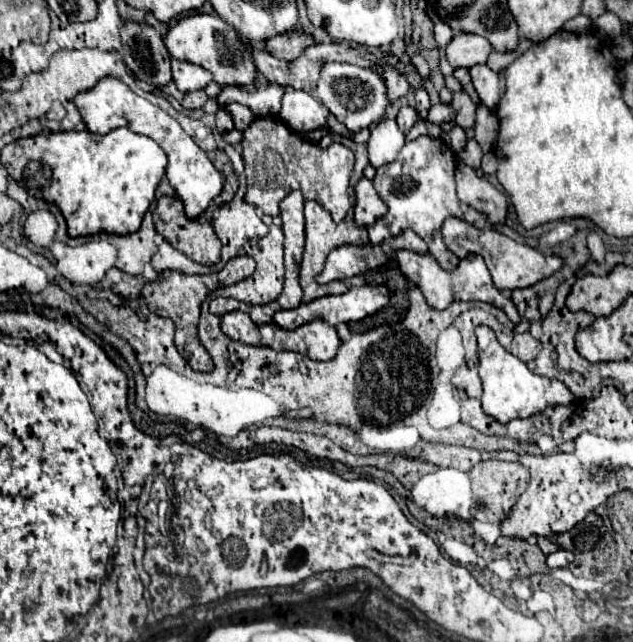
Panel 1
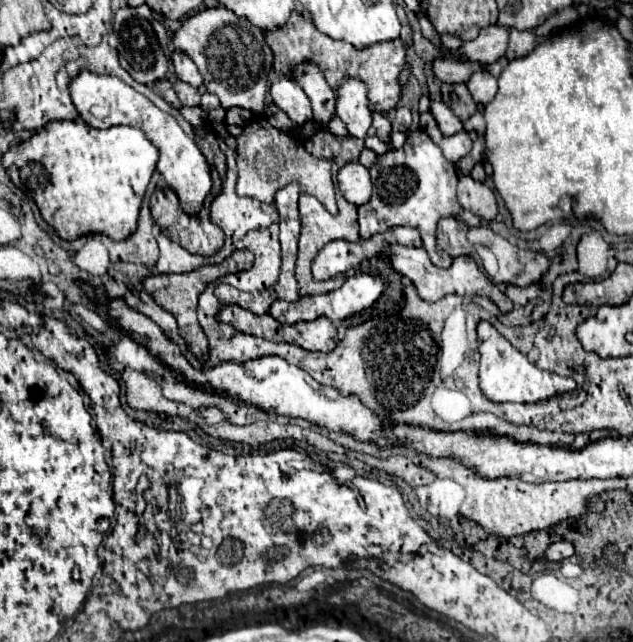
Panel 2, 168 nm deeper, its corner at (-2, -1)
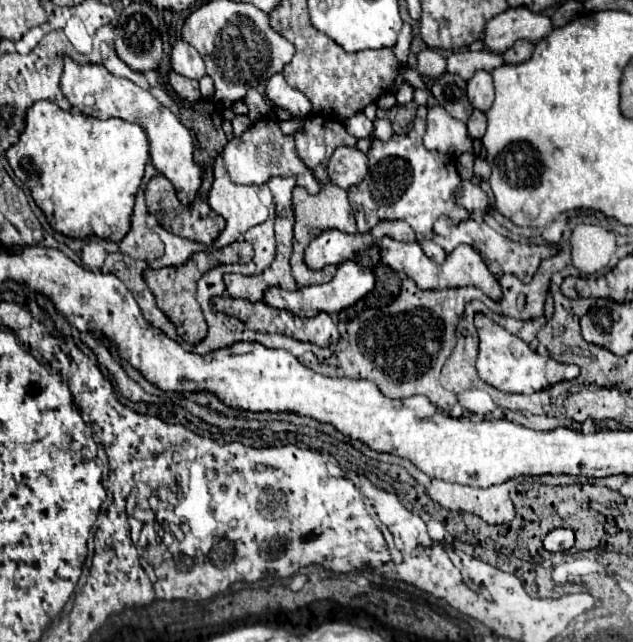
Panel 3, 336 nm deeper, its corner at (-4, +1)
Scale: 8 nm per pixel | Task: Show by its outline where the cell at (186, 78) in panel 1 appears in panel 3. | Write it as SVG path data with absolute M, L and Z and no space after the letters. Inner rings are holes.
M177 40L173 44L171 66L177 74L181 74L185 78L201 80L205 76L205 64L203 64L199 52L191 44L187 44L185 40Z

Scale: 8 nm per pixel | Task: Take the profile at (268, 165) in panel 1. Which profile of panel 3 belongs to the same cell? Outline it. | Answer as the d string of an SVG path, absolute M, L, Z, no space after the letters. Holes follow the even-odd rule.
M273 118L259 120L251 128L247 128L247 132L233 138L223 150L223 160L225 160L225 168L231 176L231 180L235 184L261 186L261 184L267 184L267 180L273 176L293 176L293 178L297 178L297 184L303 186L309 194L319 194L319 190L321 190L321 182L317 180L317 176L297 156L293 136L283 134L279 124Z

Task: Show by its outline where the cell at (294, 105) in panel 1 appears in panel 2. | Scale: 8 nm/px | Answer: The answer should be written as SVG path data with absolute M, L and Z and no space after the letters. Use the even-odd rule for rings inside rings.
M279 78L271 84L273 102L293 120L293 124L305 124L313 118L311 102L303 88L291 78Z

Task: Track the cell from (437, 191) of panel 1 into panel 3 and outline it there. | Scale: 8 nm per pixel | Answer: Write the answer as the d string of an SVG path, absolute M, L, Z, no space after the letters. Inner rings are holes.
M419 108L417 116L421 118L421 128L415 128L409 134L393 134L387 142L373 138L373 146L367 152L369 174L361 184L349 188L349 202L361 234L369 232L381 220L405 220L415 230L417 242L423 248L423 252L433 262L443 264L447 252L443 248L437 248L433 242L433 222L439 216L449 216L455 222L461 222L469 218L469 212L455 200L455 188L461 182L455 160L435 150L429 152L423 146L425 112L427 108Z

